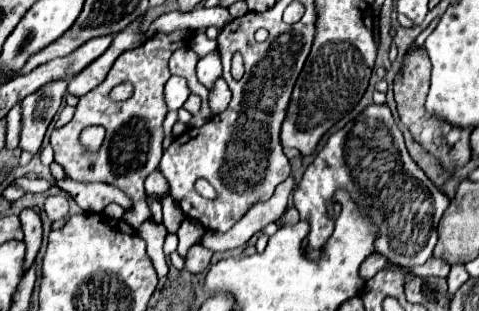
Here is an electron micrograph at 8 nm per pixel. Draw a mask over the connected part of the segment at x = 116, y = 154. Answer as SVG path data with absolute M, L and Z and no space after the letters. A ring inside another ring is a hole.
M175 30L169 34L157 32L136 49L123 52L119 60L115 60L113 68L109 70L105 78L105 86L97 86L95 90L91 90L91 94L83 96L75 108L73 120L63 128L53 130L51 134L55 162L63 166L67 178L77 182L105 182L105 184L117 186L133 200L133 208L123 214L123 220L127 220L127 224L133 226L135 230L145 220L151 218L151 210L145 200L143 182L153 170L157 170L163 156L163 148L161 148L163 120L169 112L163 98L163 86L171 76L167 62L175 50L189 44L191 36L193 36L191 30ZM121 82L131 82L135 86L135 92L125 102L113 102L109 98L109 90ZM87 126L103 126L107 132L97 152L81 150L79 134Z

